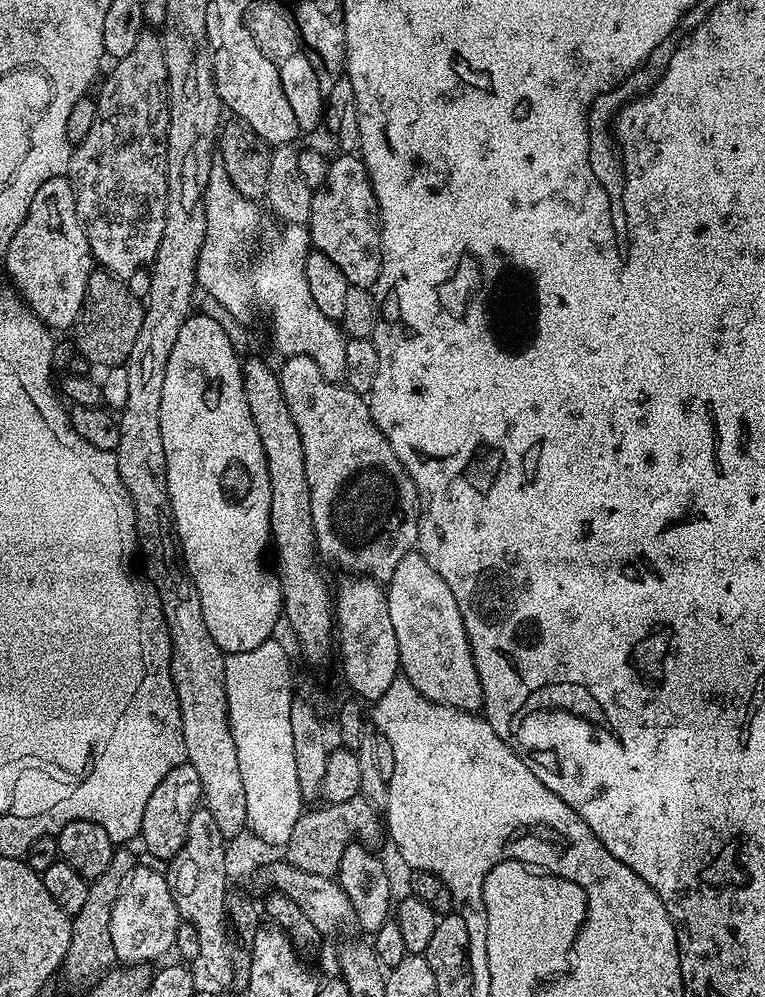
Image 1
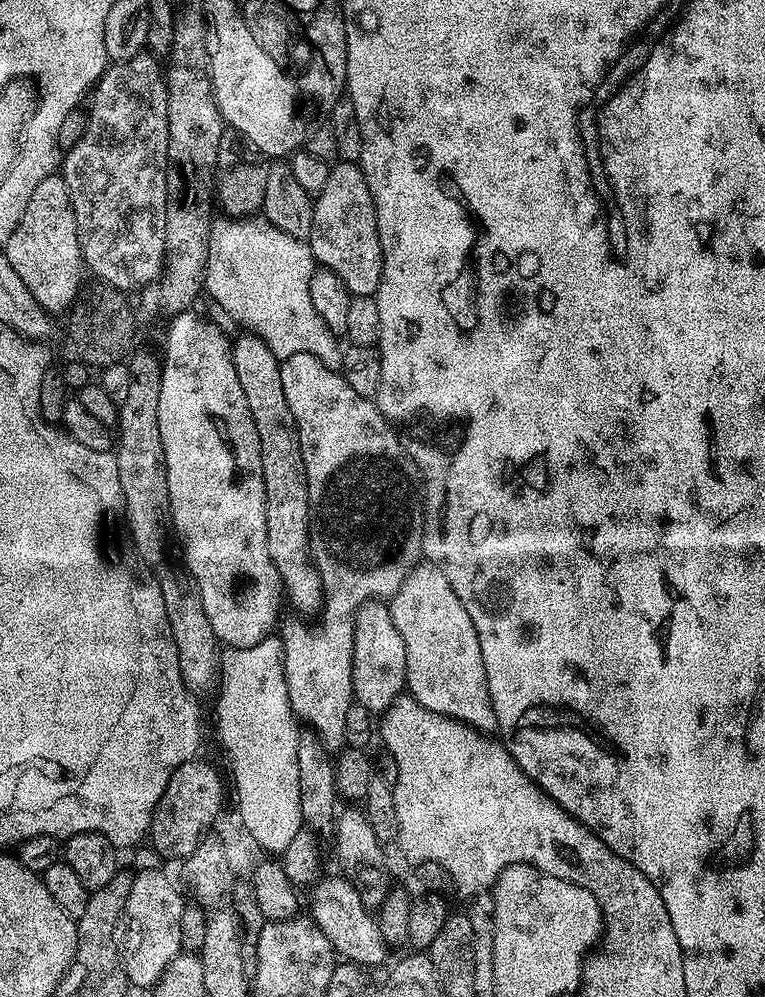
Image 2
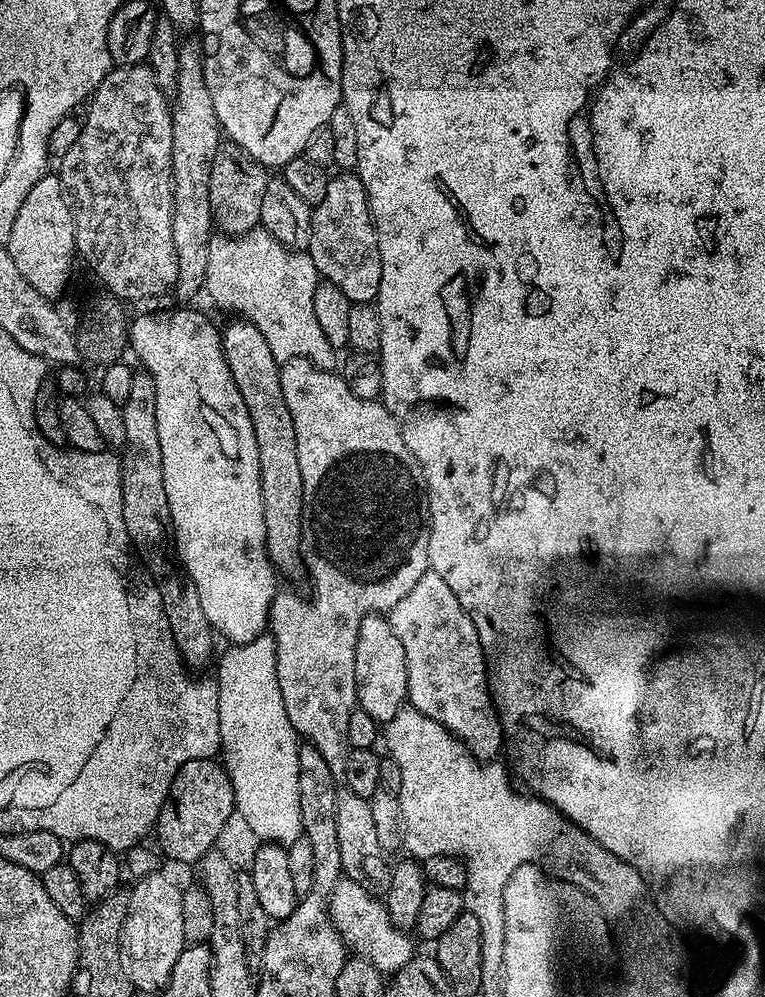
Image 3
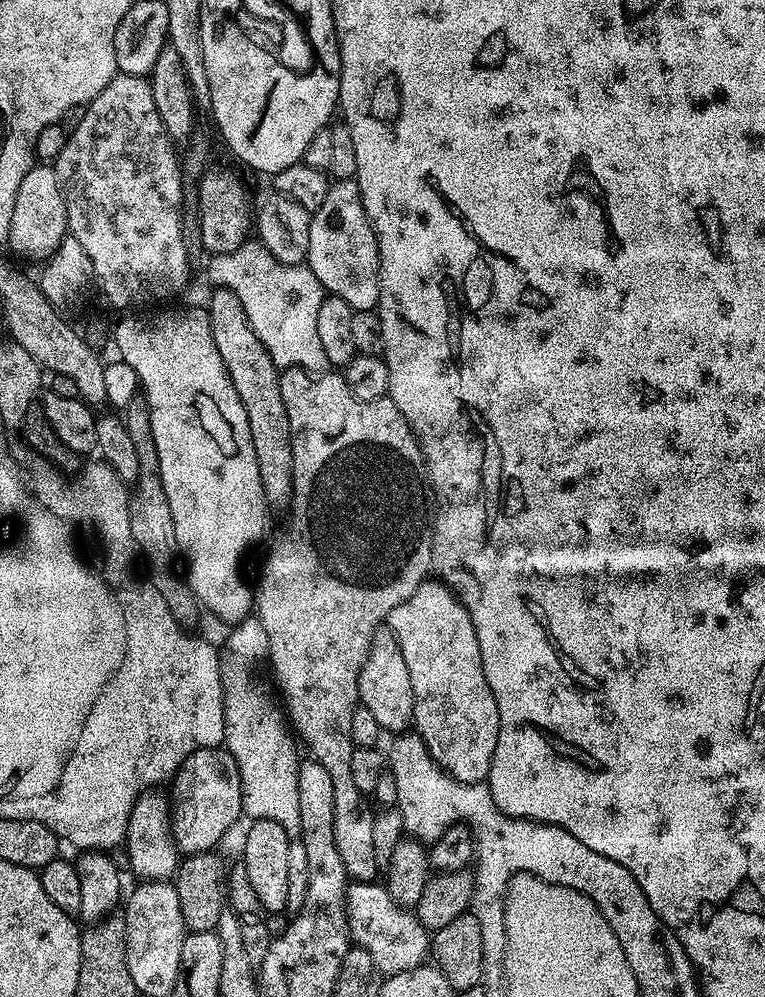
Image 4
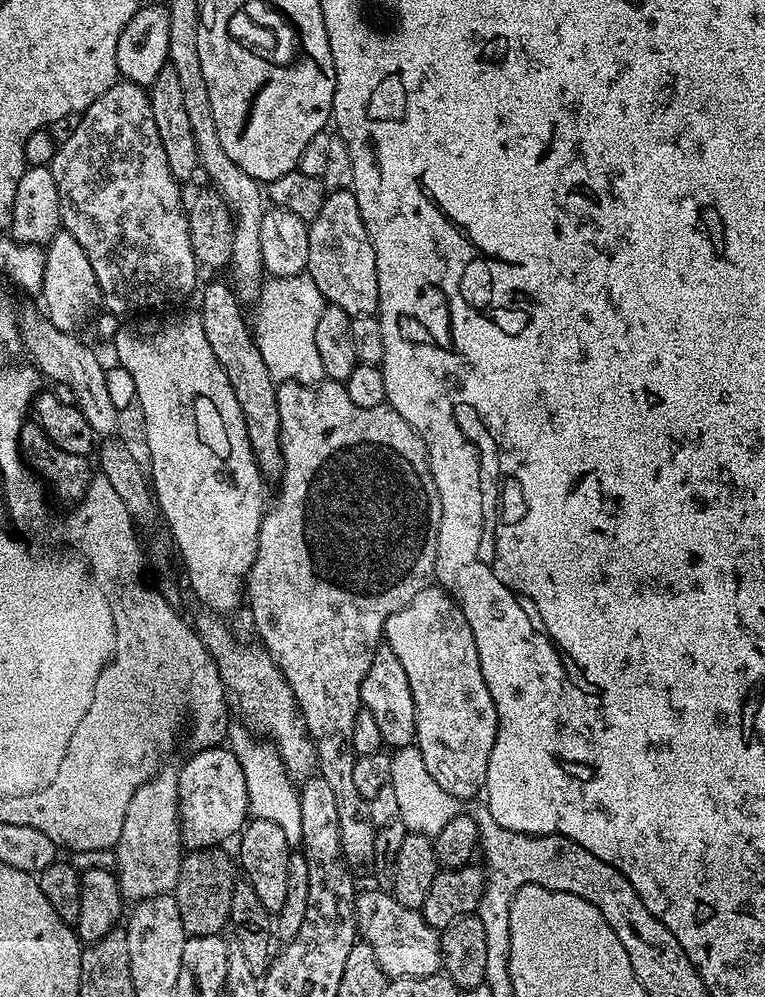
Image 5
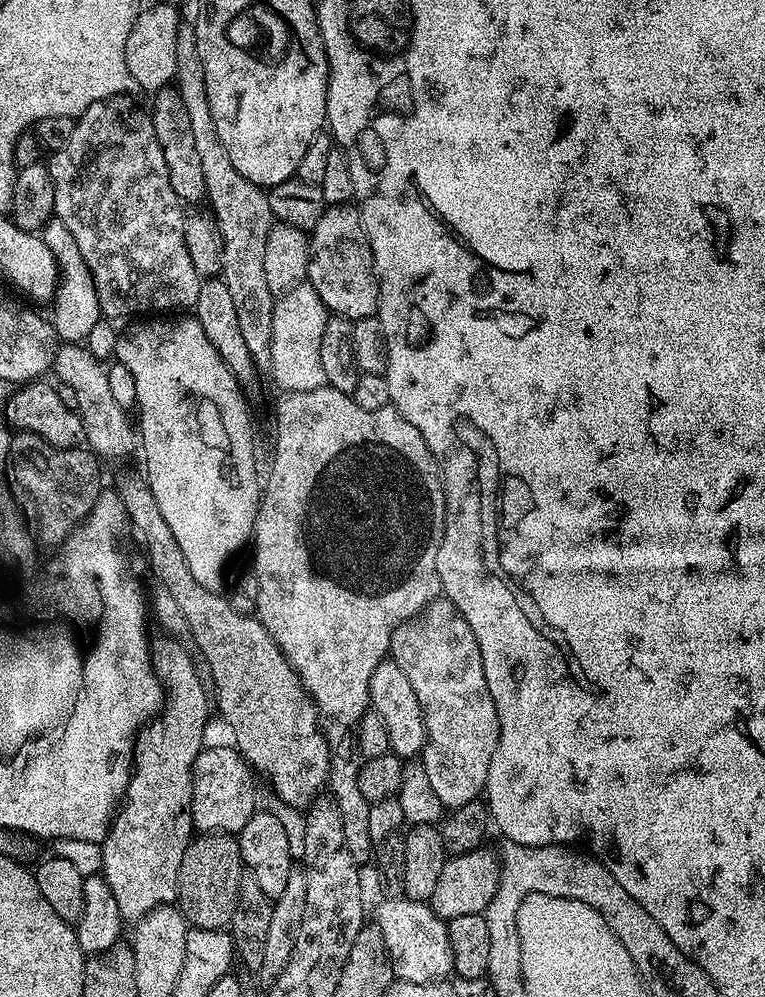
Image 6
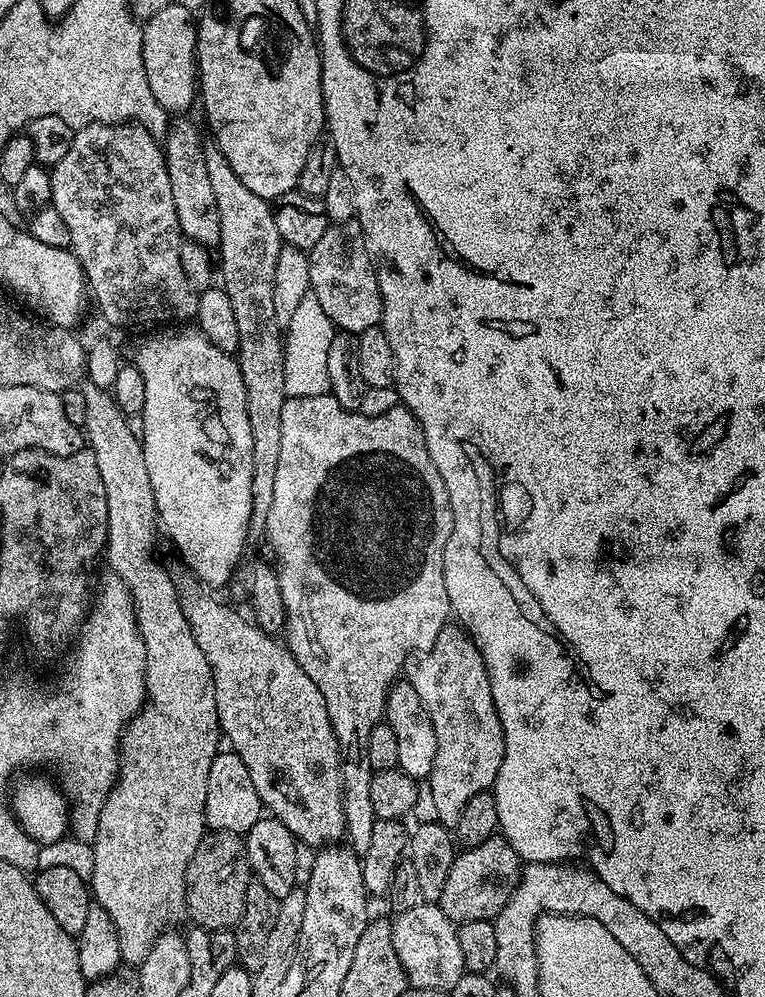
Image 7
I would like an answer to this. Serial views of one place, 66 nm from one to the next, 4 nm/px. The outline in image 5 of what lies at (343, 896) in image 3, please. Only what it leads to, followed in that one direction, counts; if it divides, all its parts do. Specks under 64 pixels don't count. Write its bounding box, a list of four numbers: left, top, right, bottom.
[356,891,441,980]

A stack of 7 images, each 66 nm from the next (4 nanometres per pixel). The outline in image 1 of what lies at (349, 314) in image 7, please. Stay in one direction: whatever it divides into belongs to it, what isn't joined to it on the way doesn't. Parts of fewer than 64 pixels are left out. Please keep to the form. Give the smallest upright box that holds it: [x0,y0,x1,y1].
[306,154,382,289]

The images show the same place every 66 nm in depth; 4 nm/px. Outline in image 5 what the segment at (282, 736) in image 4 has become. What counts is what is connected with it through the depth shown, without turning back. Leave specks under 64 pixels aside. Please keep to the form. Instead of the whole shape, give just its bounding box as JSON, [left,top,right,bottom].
[230,727,302,846]

